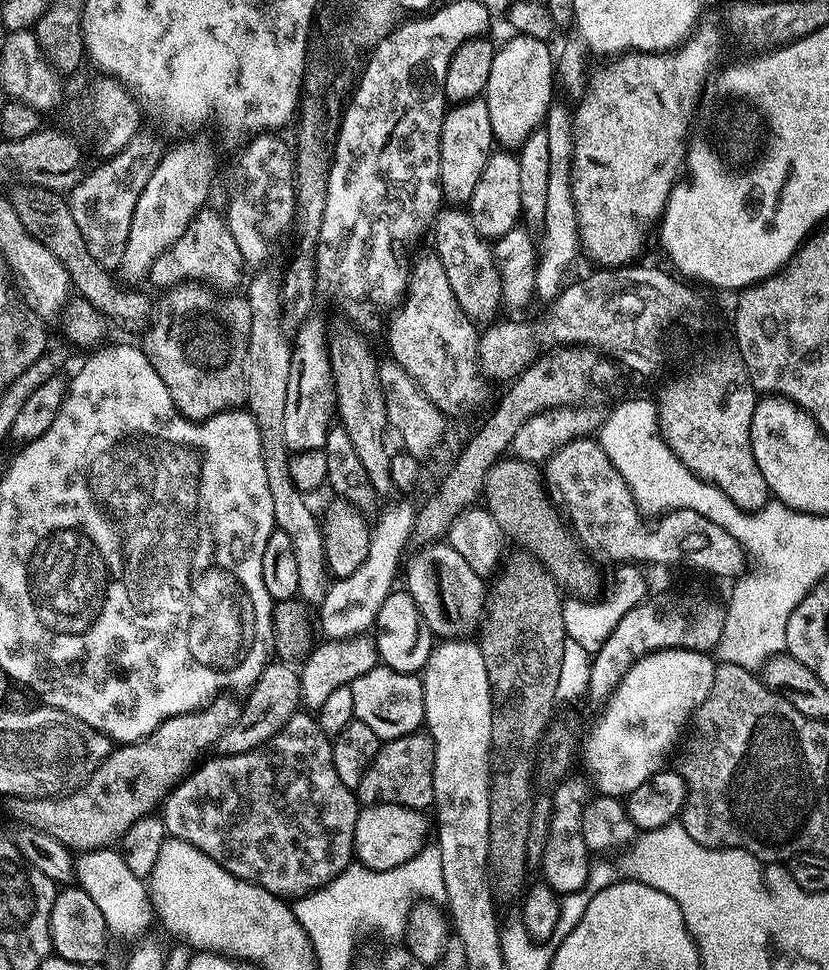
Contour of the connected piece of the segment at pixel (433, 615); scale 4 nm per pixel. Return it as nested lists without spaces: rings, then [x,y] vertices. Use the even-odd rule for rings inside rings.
[[[433,542],[419,550],[421,552],[408,564],[406,591],[412,597],[413,605],[420,609],[425,625],[435,635],[437,632],[440,638],[456,638],[461,633],[471,633],[468,631],[477,627],[484,611],[485,581],[477,572],[470,570],[470,566],[466,566],[466,558],[446,542]]]

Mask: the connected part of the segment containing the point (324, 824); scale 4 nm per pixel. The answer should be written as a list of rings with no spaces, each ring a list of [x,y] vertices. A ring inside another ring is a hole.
[[[297,711],[290,722],[262,746],[246,754],[213,757],[189,771],[164,796],[164,830],[171,839],[188,842],[231,876],[249,880],[281,898],[307,896],[338,878],[338,874],[353,863],[352,843],[361,805],[355,791],[342,786],[342,778],[338,778],[338,770],[334,770],[331,739],[320,729],[315,715]]]

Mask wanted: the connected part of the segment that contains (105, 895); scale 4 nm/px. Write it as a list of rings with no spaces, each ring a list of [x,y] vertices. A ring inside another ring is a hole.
[[[115,847],[95,848],[92,852],[81,852],[74,860],[74,880],[79,888],[86,890],[90,898],[102,910],[109,933],[115,936],[132,936],[136,932],[136,916],[150,912],[150,893],[147,883],[126,866],[124,855]]]

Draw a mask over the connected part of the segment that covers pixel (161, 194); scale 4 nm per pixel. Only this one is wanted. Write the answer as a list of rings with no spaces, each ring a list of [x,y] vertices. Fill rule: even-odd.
[[[192,136],[167,149],[150,182],[138,194],[134,218],[130,218],[130,238],[126,242],[124,264],[132,272],[147,273],[166,248],[181,236],[201,208],[209,203],[208,191],[216,176],[216,148],[204,136]]]

